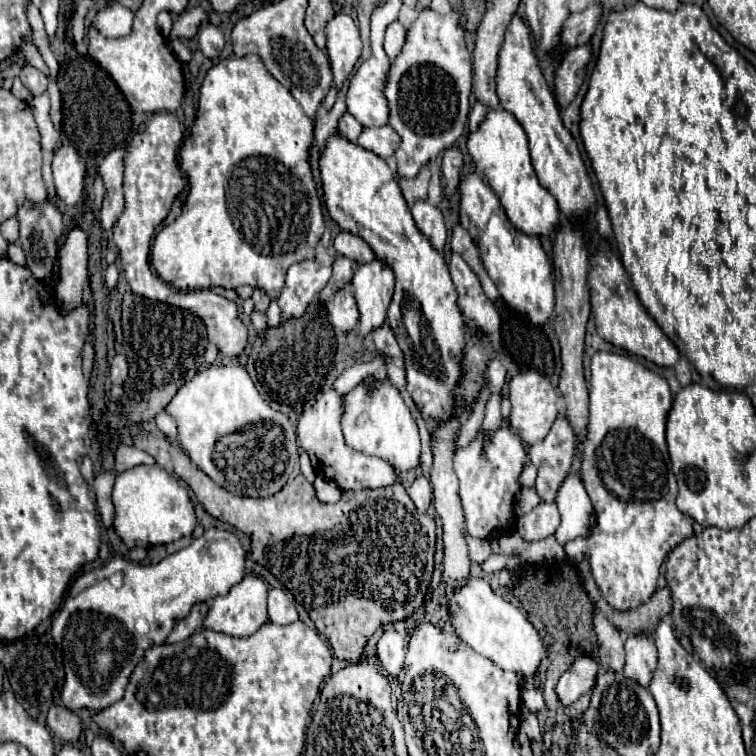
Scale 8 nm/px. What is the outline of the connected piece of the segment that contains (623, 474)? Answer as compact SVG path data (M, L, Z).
M596 352L592 356L592 378L590 378L590 424L588 424L588 438L586 438L586 448L584 448L584 460L582 460L582 482L584 488L592 500L594 512L596 512L596 526L592 530L592 534L588 534L586 538L576 538L564 545L566 560L570 563L581 562L583 553L590 556L590 566L592 566L592 576L598 584L598 588L602 590L606 602L616 608L616 610L630 610L636 608L640 604L644 604L656 590L656 580L658 580L658 570L666 558L666 554L680 544L684 538L692 536L692 520L682 514L676 508L676 494L678 494L678 486L676 486L676 478L672 472L672 464L668 458L668 448L666 448L666 418L668 412L672 408L672 394L670 388L666 384L666 380L654 372L650 372L648 368L644 368L640 362L630 355L612 354L612 352Z

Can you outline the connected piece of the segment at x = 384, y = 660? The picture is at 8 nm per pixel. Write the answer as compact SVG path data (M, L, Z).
M386 630L378 640L378 660L382 668L396 678L404 668L404 640L398 632Z

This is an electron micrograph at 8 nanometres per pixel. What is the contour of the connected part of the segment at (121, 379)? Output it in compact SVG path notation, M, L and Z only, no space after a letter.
M118 354L112 364L110 364L110 380L112 384L124 384L128 378L128 364L126 364L126 356Z

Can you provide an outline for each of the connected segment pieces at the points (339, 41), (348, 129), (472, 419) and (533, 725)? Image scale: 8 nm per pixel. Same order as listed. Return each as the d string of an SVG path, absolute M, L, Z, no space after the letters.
M338 14L332 18L332 22L328 22L326 36L328 36L326 50L334 74L334 88L340 92L344 80L352 74L354 64L360 58L362 42L356 24L346 14Z
M346 112L346 114L340 118L340 134L342 134L344 138L348 138L352 144L358 142L358 136L362 134L362 130L364 130L364 126L362 126L352 114Z
M490 388L484 390L484 398L480 398L480 402L476 402L476 406L472 406L472 414L468 414L468 418L464 422L464 430L460 432L460 438L456 442L458 448L466 446L472 438L476 438L476 434L482 426L482 420L484 420L484 404L488 400L488 394L490 394Z
M526 714L522 724L520 724L520 730L530 738L530 740L540 740L542 738L542 730L538 726L538 720L536 720L536 714Z

